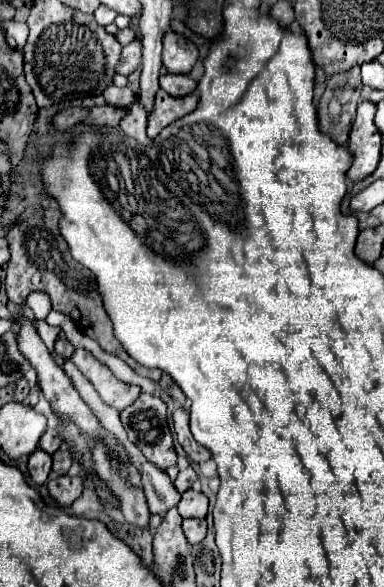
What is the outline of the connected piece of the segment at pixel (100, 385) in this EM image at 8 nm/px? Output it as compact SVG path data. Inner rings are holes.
M76 348L72 352L70 360L92 382L94 390L100 394L100 398L104 400L104 404L116 408L118 412L122 412L124 408L128 408L138 398L138 394L140 394L140 388L138 386L130 386L130 384L124 384L122 380L118 380L88 350Z

